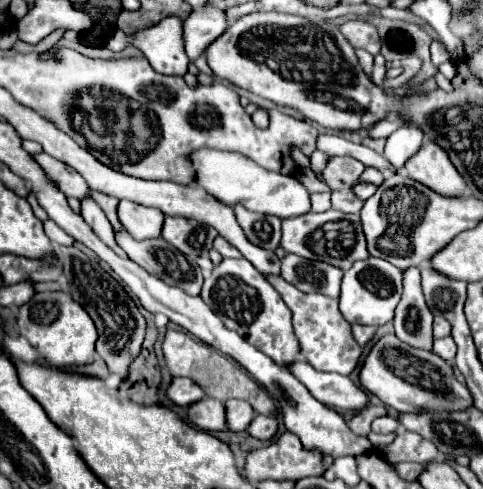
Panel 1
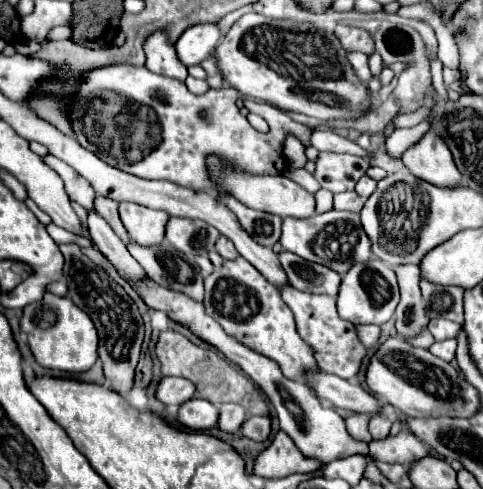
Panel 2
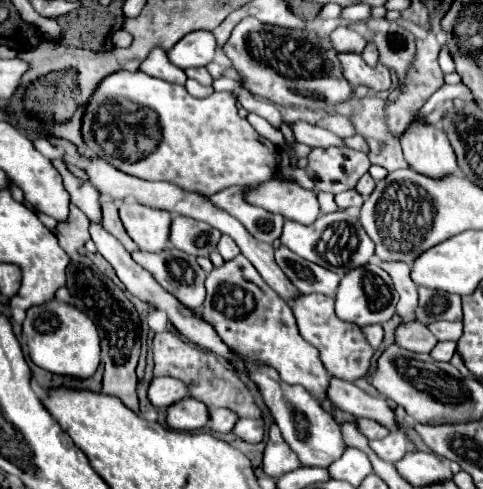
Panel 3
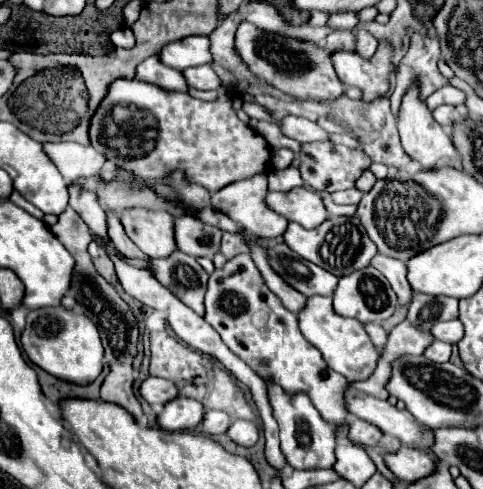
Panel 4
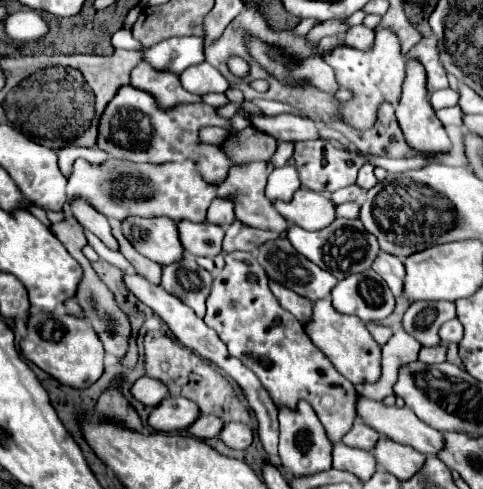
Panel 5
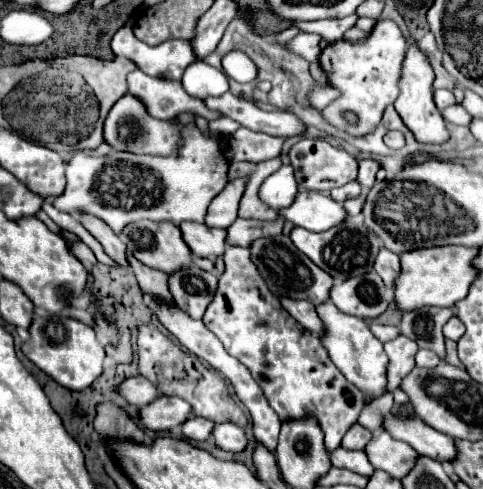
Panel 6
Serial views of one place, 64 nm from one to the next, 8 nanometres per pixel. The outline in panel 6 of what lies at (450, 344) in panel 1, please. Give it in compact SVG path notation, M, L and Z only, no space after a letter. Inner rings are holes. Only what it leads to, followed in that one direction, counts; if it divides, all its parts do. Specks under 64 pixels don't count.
M418 350L416 364L418 366L426 366L426 368L434 368L434 366L440 364L440 358L432 350Z

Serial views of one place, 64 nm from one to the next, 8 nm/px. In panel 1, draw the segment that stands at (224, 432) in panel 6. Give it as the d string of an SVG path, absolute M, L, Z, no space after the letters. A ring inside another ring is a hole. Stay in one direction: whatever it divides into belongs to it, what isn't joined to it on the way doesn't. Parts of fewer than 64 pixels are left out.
M256 416L252 420L252 424L248 426L248 432L254 436L254 438L260 438L260 440L270 440L276 432L278 432L278 420L274 416Z

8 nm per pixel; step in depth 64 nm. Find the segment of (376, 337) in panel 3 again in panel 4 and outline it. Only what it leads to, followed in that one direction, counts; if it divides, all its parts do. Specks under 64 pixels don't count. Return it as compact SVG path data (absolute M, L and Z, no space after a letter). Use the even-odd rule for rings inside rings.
M366 324L364 326L366 328L366 332L368 332L368 336L370 336L370 340L374 342L374 346L378 348L378 350L382 350L384 348L384 344L386 344L386 332L384 332L384 328L382 326L378 326L378 324Z

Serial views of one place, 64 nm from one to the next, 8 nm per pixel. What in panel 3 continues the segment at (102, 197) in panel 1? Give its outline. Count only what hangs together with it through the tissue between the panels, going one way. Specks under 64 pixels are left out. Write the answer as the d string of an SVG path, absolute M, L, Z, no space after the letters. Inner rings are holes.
M102 200L102 202L100 202L100 208L102 208L102 224L104 224L104 228L106 228L110 234L114 234L114 236L124 244L124 248L126 248L128 252L138 250L136 244L132 242L132 238L124 232L124 226L120 224L120 218L118 218L118 206L116 206L114 202Z

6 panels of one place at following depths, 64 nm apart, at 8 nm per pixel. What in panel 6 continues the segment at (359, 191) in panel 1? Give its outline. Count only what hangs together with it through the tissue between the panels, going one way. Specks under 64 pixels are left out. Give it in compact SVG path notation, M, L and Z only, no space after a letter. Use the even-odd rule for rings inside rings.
M360 160L360 170L358 170L358 182L364 188L372 188L376 182L376 172L378 172L378 162L374 160Z

